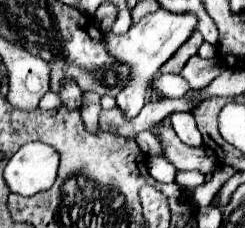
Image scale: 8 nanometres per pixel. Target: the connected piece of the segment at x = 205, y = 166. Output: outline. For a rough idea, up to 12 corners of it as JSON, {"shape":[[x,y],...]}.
{"shape":[[154,125],[176,169],[214,173],[212,149],[184,145],[174,129]]}

